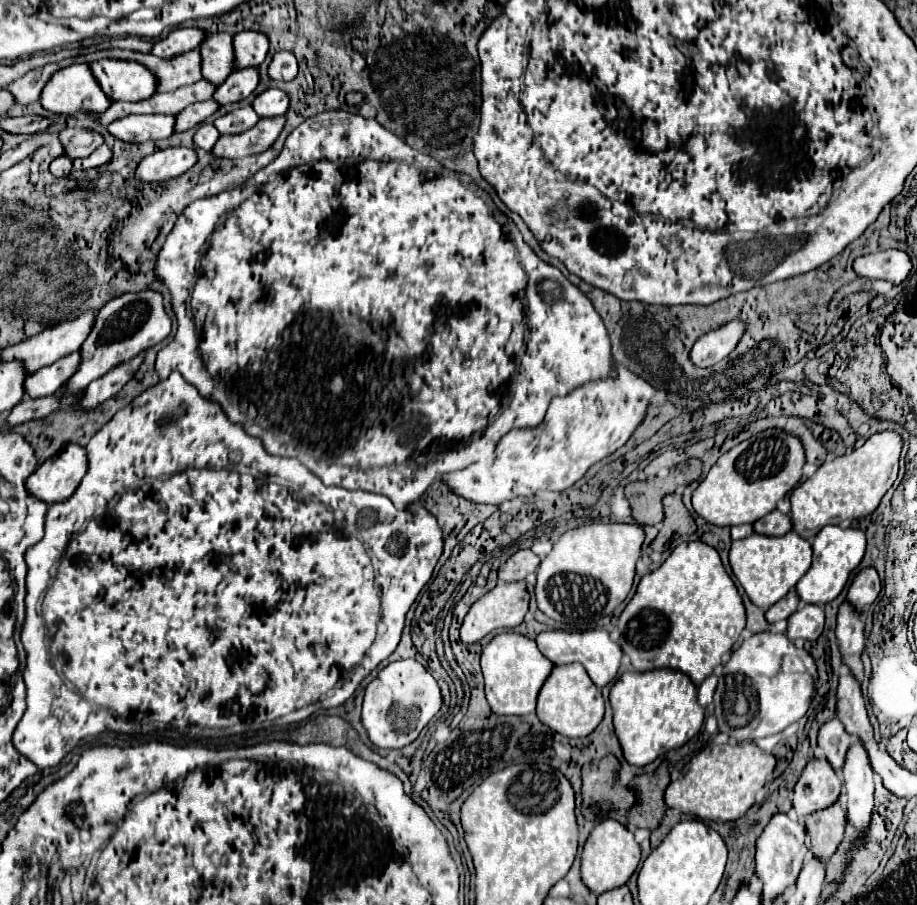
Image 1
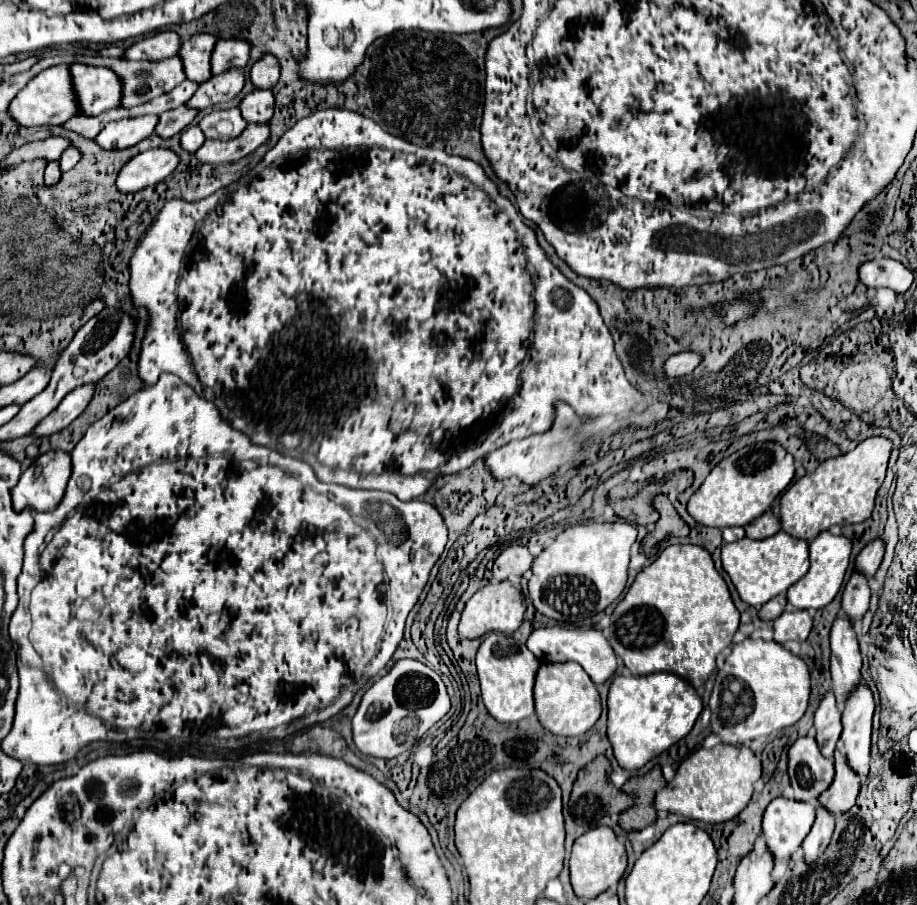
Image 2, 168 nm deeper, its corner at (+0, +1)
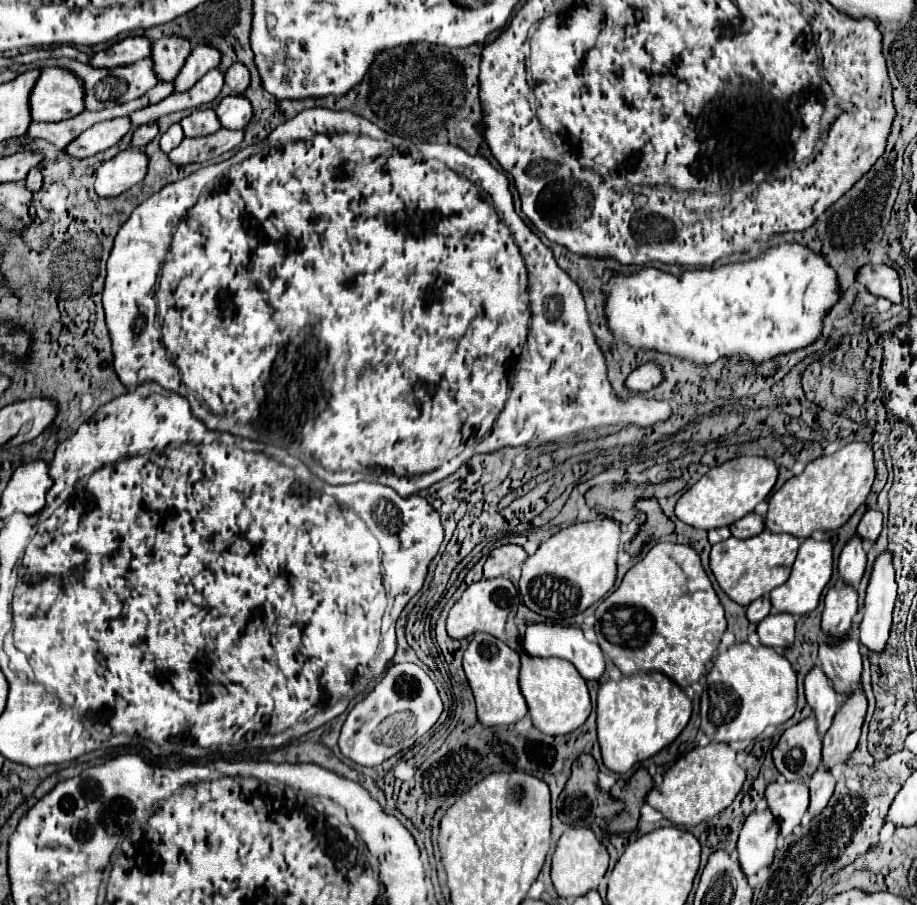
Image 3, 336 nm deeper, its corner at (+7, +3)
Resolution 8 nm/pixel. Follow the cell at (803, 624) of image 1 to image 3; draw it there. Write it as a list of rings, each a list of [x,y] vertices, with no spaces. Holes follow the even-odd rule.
[[[773,613],[757,625],[757,635],[767,647],[789,647],[795,641],[795,617],[789,613]]]

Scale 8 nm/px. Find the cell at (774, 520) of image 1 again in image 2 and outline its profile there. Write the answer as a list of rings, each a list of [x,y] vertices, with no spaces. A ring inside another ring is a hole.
[[[766,511],[762,517],[744,525],[744,531],[746,531],[746,537],[750,539],[766,539],[780,531],[780,519],[774,517],[770,511]]]

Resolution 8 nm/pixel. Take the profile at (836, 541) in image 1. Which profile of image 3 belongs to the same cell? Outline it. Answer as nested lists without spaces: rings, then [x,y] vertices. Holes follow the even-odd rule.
[[[809,537],[799,547],[799,555],[787,583],[769,593],[771,605],[781,613],[805,615],[819,605],[819,597],[827,583],[831,581],[831,575],[833,575],[833,545],[829,541],[815,541]]]

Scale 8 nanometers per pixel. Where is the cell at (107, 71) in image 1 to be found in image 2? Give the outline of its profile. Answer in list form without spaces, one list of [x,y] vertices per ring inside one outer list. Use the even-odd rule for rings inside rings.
[[[82,63],[70,65],[72,89],[76,91],[76,101],[80,103],[80,115],[100,115],[102,111],[120,107],[120,79],[106,67],[90,67]]]

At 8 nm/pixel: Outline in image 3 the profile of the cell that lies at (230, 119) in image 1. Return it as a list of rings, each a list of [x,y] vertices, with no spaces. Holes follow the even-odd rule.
[[[213,109],[193,111],[189,117],[181,121],[185,137],[205,137],[217,133],[221,129],[221,121]]]

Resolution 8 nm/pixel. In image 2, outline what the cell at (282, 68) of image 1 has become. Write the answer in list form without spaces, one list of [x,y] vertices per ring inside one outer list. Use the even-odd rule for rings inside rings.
[[[264,55],[250,69],[250,81],[256,89],[272,89],[278,83],[278,77],[280,77],[280,65],[272,55]]]

